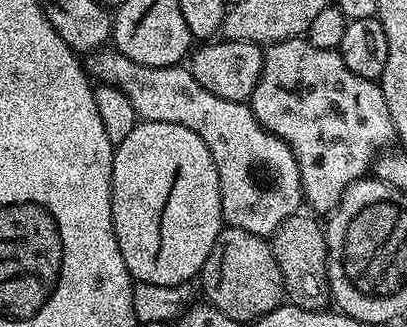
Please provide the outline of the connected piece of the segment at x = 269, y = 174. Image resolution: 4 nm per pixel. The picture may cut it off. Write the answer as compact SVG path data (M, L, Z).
M113 48L96 50L89 55L88 73L91 79L97 80L99 83L120 88L120 92L124 92L124 96L128 96L128 100L132 100L132 108L136 108L139 119L147 122L180 124L184 128L192 128L192 132L196 132L196 136L200 136L200 140L204 140L204 144L208 148L208 152L212 152L212 160L216 164L216 172L220 180L222 220L226 226L244 228L244 232L270 236L285 218L299 213L304 199L296 156L284 140L280 140L261 126L246 102L224 100L220 96L208 92L191 76L185 65L148 68L128 60L128 56L124 56L119 50Z

